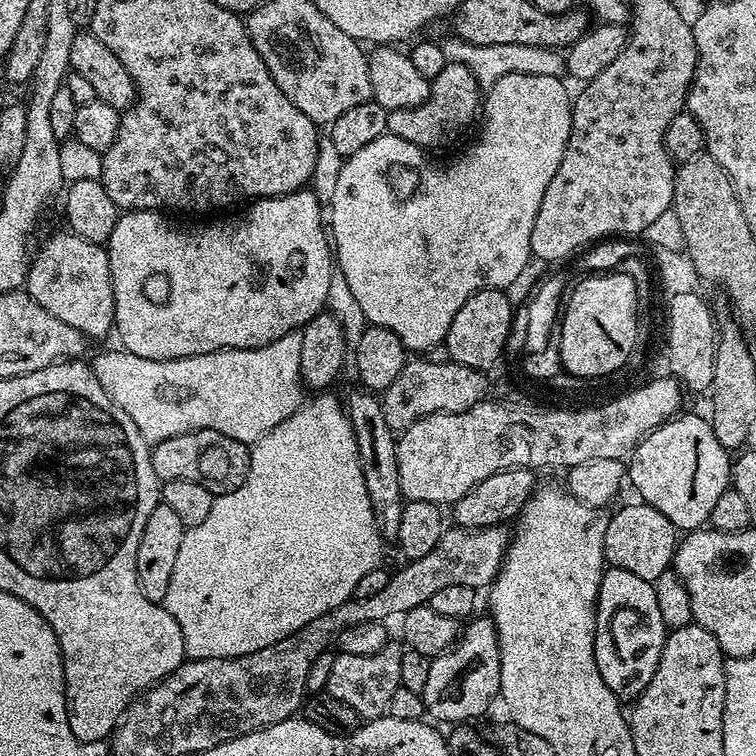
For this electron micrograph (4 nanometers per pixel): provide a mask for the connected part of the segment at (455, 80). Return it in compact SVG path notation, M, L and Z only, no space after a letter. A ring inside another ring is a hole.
M450 62L444 67L442 74L438 74L430 82L430 94L426 98L426 102L422 102L417 108L394 108L389 111L386 118L386 126L388 127L387 135L406 138L406 142L414 142L414 146L425 150L440 148L443 144L448 144L451 140L458 139L471 126L472 119L475 116L477 119L481 108L482 89L479 82L474 78L474 74L470 74L470 70L464 64Z

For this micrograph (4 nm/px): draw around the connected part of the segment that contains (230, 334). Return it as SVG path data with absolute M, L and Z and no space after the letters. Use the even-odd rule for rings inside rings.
M309 190L291 192L285 196L266 196L251 205L245 216L224 220L221 224L204 224L201 228L179 228L167 220L163 211L125 211L114 226L106 245L110 258L110 278L114 282L115 335L120 335L123 351L138 354L138 358L177 360L198 354L210 354L223 348L261 348L278 342L286 334L303 329L320 312L325 311L330 294L330 274L334 267L334 248L326 231L326 220L320 217L320 204Z

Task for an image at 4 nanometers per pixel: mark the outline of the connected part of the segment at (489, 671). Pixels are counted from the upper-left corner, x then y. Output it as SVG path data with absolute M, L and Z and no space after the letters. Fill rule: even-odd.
M487 615L479 616L463 625L456 643L448 651L431 657L430 674L422 695L425 713L433 716L433 721L445 720L448 726L472 722L500 695L500 643L496 626Z

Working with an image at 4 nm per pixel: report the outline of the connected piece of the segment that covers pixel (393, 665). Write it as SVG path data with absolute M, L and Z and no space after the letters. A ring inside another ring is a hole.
M389 642L382 650L378 650L378 654L363 656L340 652L333 655L326 692L350 706L360 716L361 721L376 720L385 715L394 690L401 688L402 648L399 643L397 644Z

